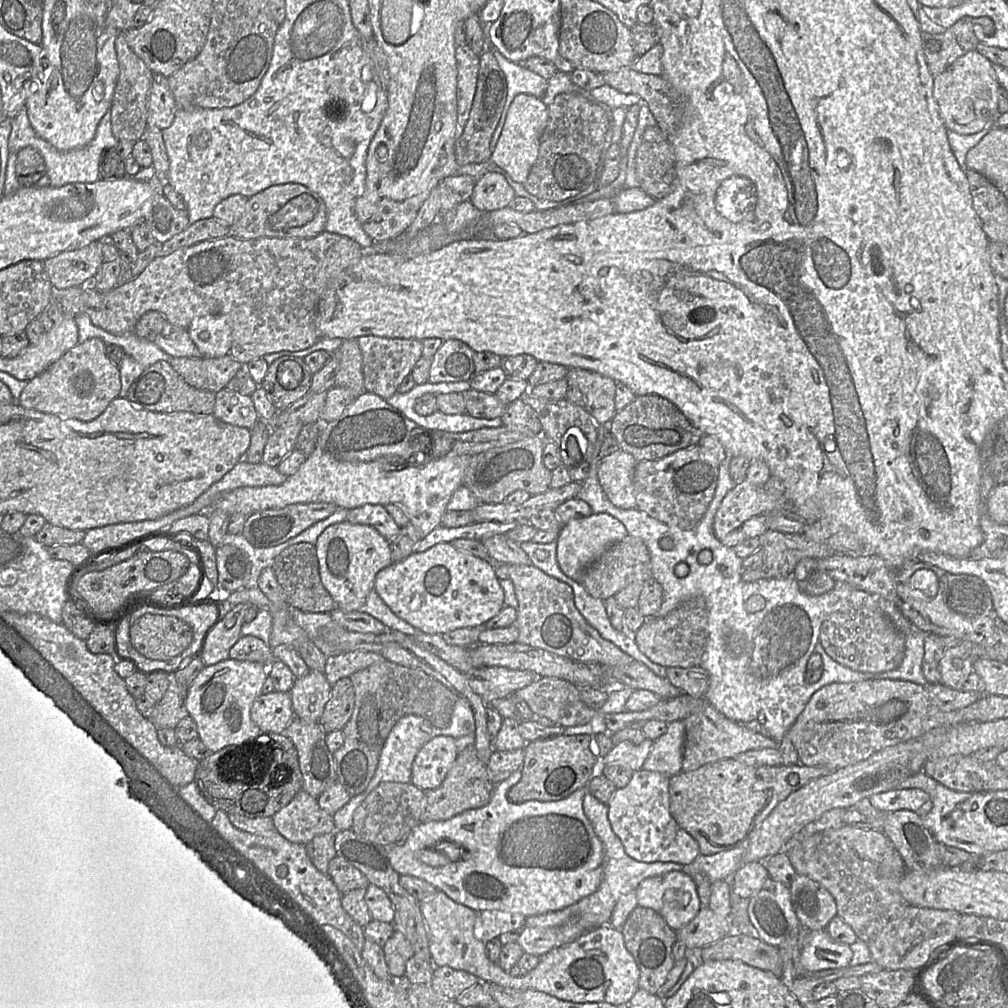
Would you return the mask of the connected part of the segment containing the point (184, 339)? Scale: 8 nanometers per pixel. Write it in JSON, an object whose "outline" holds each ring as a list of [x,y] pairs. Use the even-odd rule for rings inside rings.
{"outline":[[[166,323],[153,341],[171,357],[200,358],[201,354],[191,340],[187,329]]]}

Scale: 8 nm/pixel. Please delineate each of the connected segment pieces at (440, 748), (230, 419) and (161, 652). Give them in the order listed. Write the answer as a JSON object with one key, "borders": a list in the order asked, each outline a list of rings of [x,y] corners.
{"borders":[[[[434,737],[417,753],[412,765],[411,783],[423,791],[438,788],[458,754],[455,738]]],[[[227,387],[216,393],[214,416],[219,420],[251,430],[260,419],[251,396]]],[[[147,615],[130,628],[130,642],[144,657],[166,661],[182,654],[193,639],[192,628],[182,620]]]]}

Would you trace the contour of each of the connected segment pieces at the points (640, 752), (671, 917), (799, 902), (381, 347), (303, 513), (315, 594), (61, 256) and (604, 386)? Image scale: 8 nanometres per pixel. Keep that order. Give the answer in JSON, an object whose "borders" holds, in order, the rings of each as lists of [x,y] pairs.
{"borders":[[[[645,739],[639,744],[629,741],[615,743],[611,751],[600,758],[600,765],[617,764],[630,768],[633,772],[642,769],[642,766],[647,759],[653,741]]],[[[682,871],[646,878],[635,892],[638,906],[656,911],[674,931],[691,922],[701,909],[696,885]]],[[[797,875],[789,890],[792,906],[803,928],[809,931],[825,930],[830,921],[838,916],[837,905],[830,892],[807,876]]],[[[375,335],[357,338],[362,353],[363,378],[365,391],[388,399],[395,392],[402,380],[411,373],[416,362],[422,356],[423,344],[417,339],[387,338]]],[[[297,503],[280,509],[266,509],[250,515],[241,534],[256,548],[277,546],[334,514],[335,504]]],[[[302,542],[289,546],[274,559],[271,568],[286,595],[288,604],[292,607],[307,613],[330,613],[337,609],[334,600],[321,582],[314,545]]],[[[99,241],[60,252],[43,261],[44,269],[53,285],[53,299],[55,291],[89,284],[103,262]]],[[[575,368],[569,369],[565,379],[569,386],[576,386],[585,399],[585,410],[594,422],[603,425],[611,421],[616,414],[614,379],[597,372]]]]}

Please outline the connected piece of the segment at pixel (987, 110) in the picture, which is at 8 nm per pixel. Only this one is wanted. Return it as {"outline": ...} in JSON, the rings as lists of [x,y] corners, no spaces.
{"outline":[[[975,49],[957,58],[944,72],[934,77],[933,94],[946,128],[960,135],[969,135],[982,131],[987,125],[995,126],[1000,116],[997,115],[1000,88],[993,63]]]}

